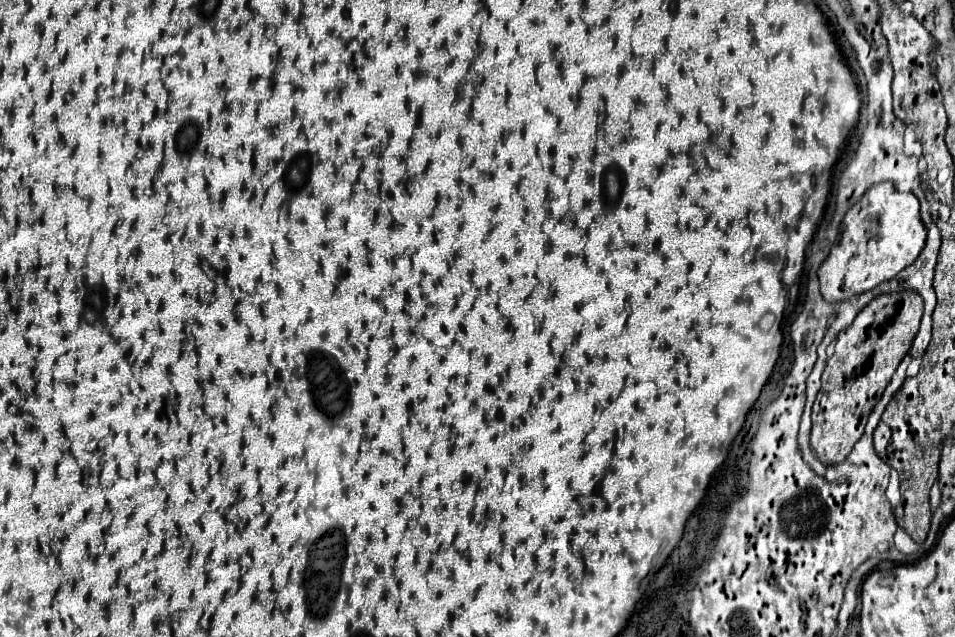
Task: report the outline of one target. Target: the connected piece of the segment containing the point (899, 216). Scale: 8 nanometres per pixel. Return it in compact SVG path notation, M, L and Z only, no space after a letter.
M891 184L871 186L845 214L839 244L819 266L819 290L825 302L849 300L857 294L873 290L883 280L891 280L897 272L911 266L925 248L927 228L919 216L919 202L913 194L895 192Z

